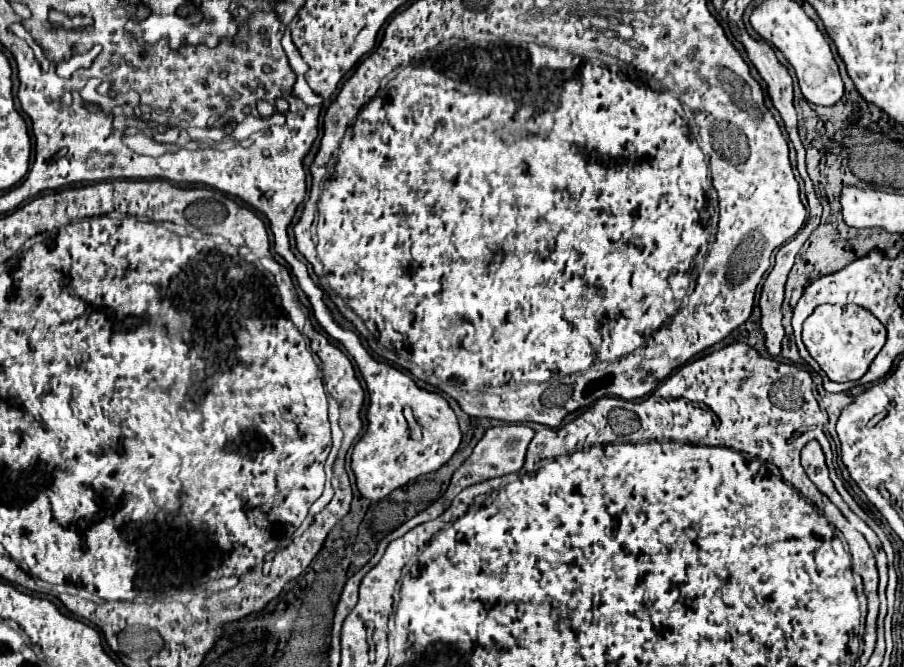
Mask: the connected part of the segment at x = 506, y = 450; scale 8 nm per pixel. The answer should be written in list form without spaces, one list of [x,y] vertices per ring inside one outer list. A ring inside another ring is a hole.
[[[498,425],[498,427],[490,427],[484,437],[478,441],[478,445],[474,447],[472,455],[454,471],[452,475],[452,481],[444,493],[444,501],[450,503],[462,489],[474,485],[474,483],[482,483],[482,481],[488,481],[488,479],[494,479],[494,477],[502,477],[502,475],[508,475],[508,473],[514,473],[514,471],[520,471],[522,465],[524,465],[524,455],[526,455],[526,449],[528,449],[528,441],[534,437],[534,431],[526,425]]]

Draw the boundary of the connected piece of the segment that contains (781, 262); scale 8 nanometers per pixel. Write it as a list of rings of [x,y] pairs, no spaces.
[[[812,213],[806,219],[800,233],[796,235],[796,239],[780,247],[780,251],[776,253],[776,263],[774,263],[772,271],[768,273],[764,285],[762,285],[762,295],[760,295],[762,319],[760,319],[760,327],[762,327],[764,337],[766,337],[766,343],[764,343],[766,351],[772,357],[780,355],[780,343],[782,343],[782,337],[784,337],[782,299],[784,299],[786,277],[788,277],[792,265],[794,265],[794,257],[796,257],[798,249],[810,237],[810,233],[818,227],[818,223],[820,223],[820,213],[816,213],[816,215]]]

